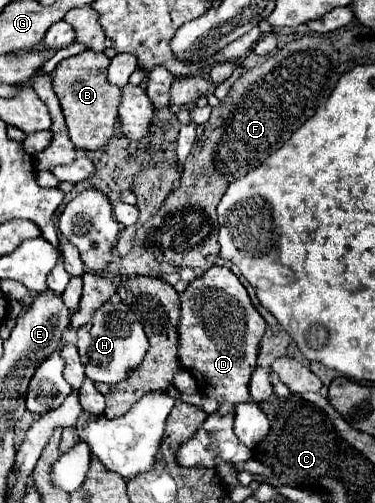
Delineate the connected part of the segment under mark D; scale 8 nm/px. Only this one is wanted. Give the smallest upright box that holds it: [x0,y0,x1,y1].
[177,268,267,414]

